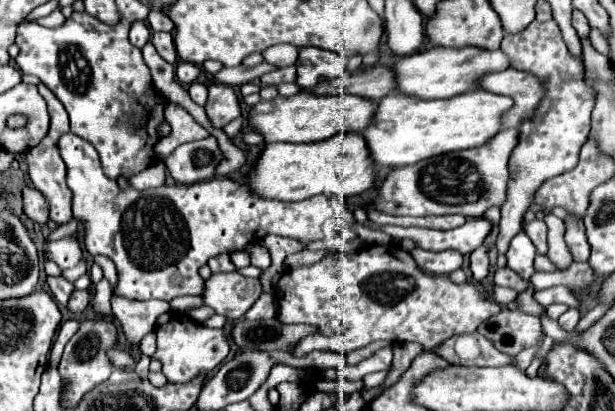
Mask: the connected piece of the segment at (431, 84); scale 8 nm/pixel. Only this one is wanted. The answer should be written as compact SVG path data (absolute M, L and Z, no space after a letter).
M427 47L411 57L403 57L395 63L397 73L397 89L405 95L415 95L421 99L449 99L459 93L467 93L477 89L479 79L509 69L509 61L501 49L487 51L487 49L475 49L475 47L463 47L463 49L449 49L449 47Z

